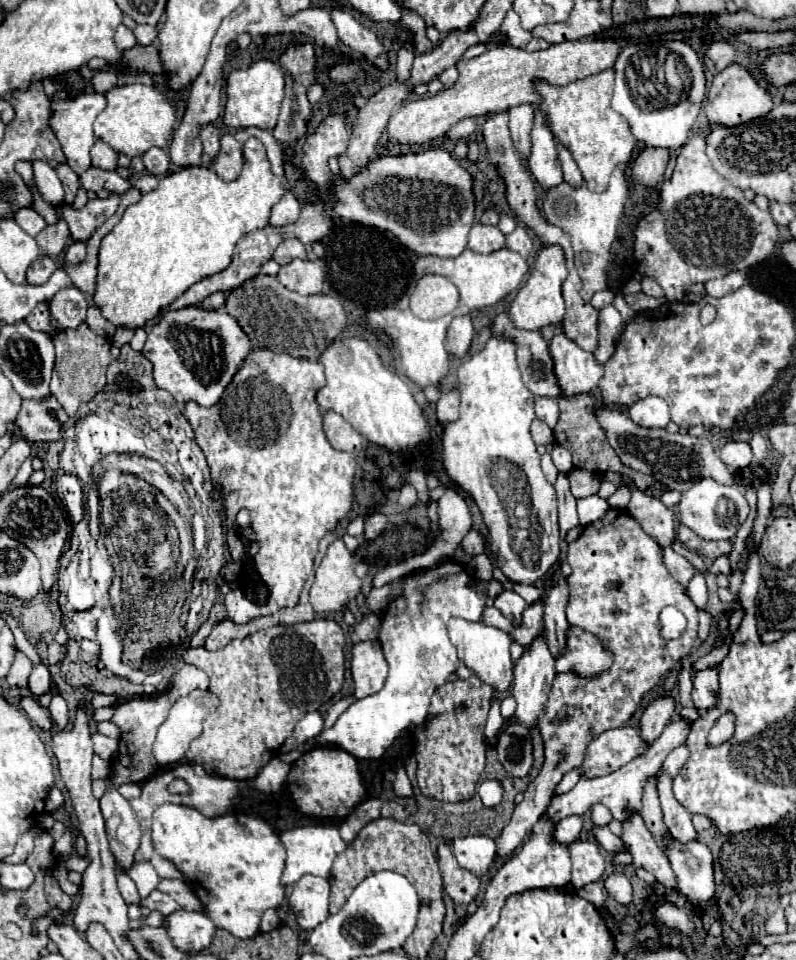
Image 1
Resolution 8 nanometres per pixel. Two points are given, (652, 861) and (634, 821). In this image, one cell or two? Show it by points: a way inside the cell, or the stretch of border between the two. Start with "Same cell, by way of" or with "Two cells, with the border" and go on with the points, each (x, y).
Same cell, by way of (648, 857)

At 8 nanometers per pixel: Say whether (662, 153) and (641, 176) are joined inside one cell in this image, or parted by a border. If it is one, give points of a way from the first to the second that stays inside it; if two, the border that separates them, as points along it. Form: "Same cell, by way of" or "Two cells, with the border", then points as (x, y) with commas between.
Same cell, by way of (641, 173)

